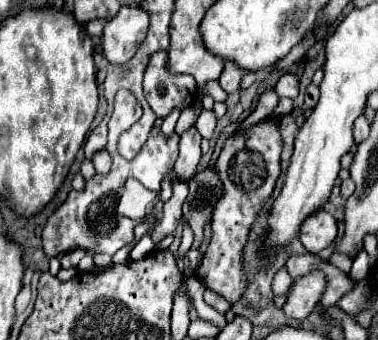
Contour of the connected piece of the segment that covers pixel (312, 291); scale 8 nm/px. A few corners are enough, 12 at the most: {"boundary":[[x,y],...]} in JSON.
{"boundary":[[320,271],[296,279],[282,307],[298,321],[316,309],[326,281]]}

